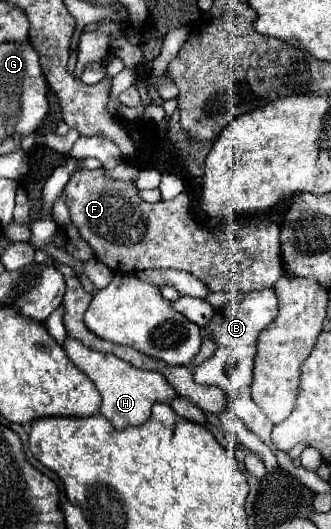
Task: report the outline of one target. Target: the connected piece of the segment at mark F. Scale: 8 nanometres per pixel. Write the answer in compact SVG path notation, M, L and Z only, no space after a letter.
M103 168L75 172L65 186L65 200L79 234L91 244L97 260L113 272L131 274L147 268L185 270L199 278L211 292L253 292L273 288L283 276L279 258L279 226L271 220L227 220L215 226L201 226L191 214L191 198L187 192L181 192L177 198L167 202L161 200L157 204L147 204L141 200L135 182L109 178Z

